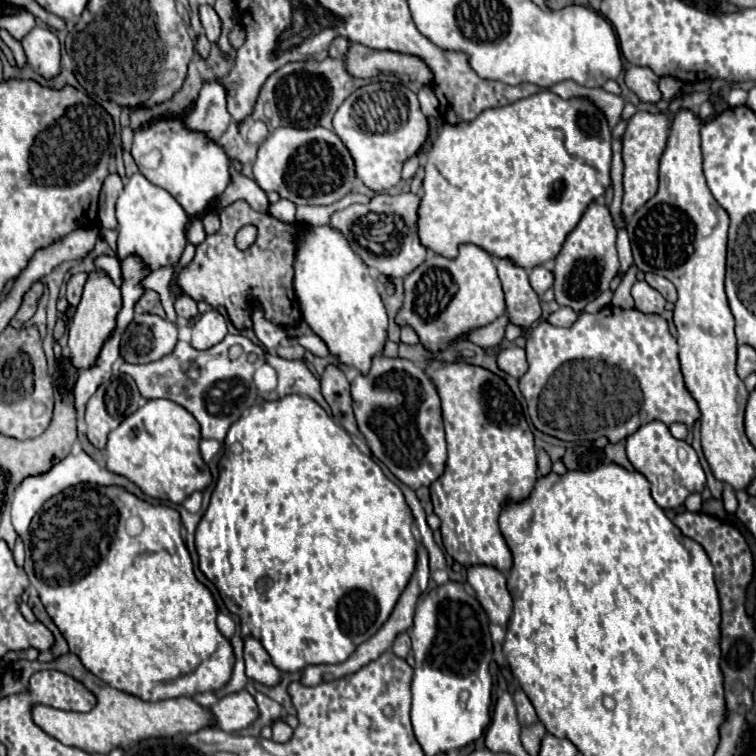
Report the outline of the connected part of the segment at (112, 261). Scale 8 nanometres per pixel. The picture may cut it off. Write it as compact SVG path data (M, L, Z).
M100 255L94 259L94 265L108 271L110 277L118 283L118 287L122 285L122 279L120 279L120 261L114 257L114 255Z

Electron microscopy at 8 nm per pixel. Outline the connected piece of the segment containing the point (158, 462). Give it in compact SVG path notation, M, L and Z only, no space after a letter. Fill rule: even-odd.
M150 399L146 401L144 407L140 407L136 413L126 417L110 435L108 435L108 461L106 467L114 473L120 473L134 481L146 495L156 497L156 499L168 499L172 503L182 503L188 495L194 491L202 491L212 475L208 465L200 457L200 425L194 419L192 413L188 413L184 407L176 405L174 401L168 399Z

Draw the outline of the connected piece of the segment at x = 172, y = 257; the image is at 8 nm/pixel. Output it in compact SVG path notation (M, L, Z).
M134 173L126 179L116 203L118 219L118 259L126 255L138 255L150 269L166 265L178 265L178 259L186 247L188 215L180 203L162 187L152 185L142 173Z

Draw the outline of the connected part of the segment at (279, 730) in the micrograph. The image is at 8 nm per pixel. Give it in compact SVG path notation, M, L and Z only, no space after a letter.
M278 719L272 726L272 740L278 743L286 743L292 739L292 729L282 719Z

